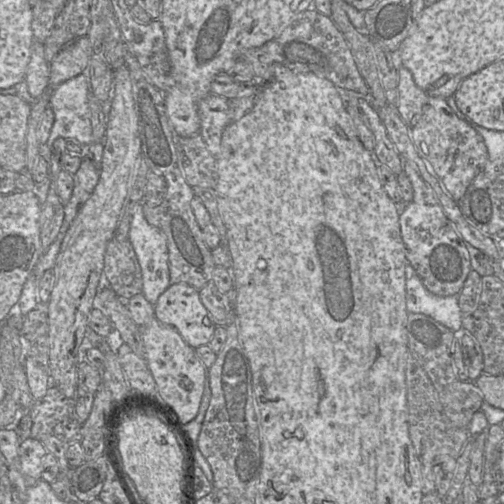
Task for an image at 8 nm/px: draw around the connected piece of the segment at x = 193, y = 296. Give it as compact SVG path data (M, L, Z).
M185 283L171 284L154 304L154 318L165 325L175 328L184 341L192 348L208 345L216 326L211 315L201 302L199 291Z

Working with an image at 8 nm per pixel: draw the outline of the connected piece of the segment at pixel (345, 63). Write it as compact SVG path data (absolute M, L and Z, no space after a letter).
M313 8L301 13L276 38L262 46L243 50L238 59L244 59L252 65L255 81L251 84L261 84L274 78L276 68L288 68L299 73L313 73L330 80L338 89L352 90L371 100L369 88L342 32L331 16L321 14Z

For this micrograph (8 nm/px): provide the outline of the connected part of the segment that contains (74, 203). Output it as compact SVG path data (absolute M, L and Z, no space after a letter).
M84 158L75 174L74 188L70 200L64 204L64 220L59 233L66 233L70 224L91 196L98 183L100 170L93 162Z

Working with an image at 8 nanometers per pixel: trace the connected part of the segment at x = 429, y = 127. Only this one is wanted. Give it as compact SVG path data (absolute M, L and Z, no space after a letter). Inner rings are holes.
M401 65L398 74L397 109L416 151L443 190L459 202L489 160L485 142L474 128L458 118L445 98L432 97L421 90L406 67Z

